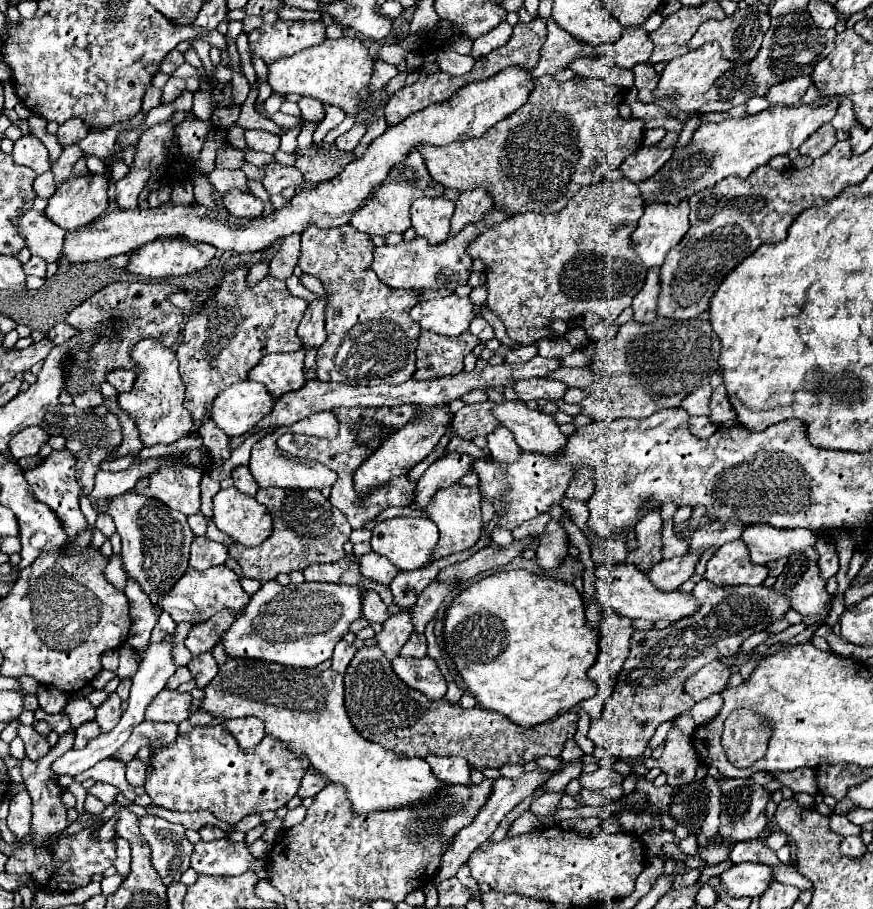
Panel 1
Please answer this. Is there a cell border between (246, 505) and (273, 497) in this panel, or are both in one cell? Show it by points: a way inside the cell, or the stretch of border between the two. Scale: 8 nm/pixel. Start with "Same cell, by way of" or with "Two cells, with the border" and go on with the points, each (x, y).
Two cells, with the border (235, 541), (244, 546), (256, 547), (262, 545), (264, 540), (272, 535), (273, 520), (270, 511), (266, 506), (260, 504), (255, 497)

